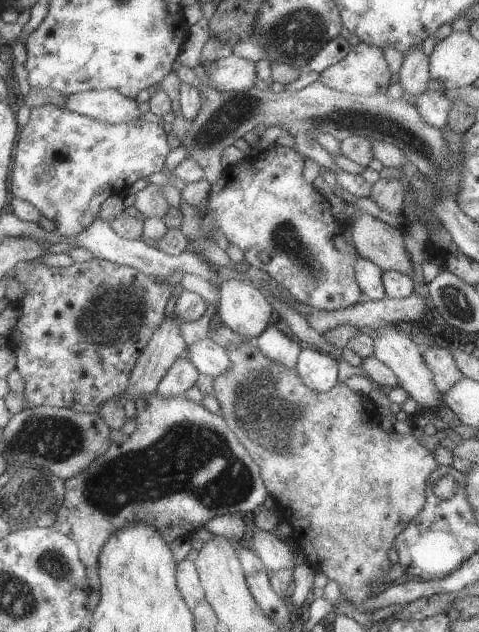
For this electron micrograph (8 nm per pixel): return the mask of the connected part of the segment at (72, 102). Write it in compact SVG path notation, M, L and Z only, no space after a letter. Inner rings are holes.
M94 89L68 97L66 109L107 123L127 123L144 116L140 103L116 89Z

